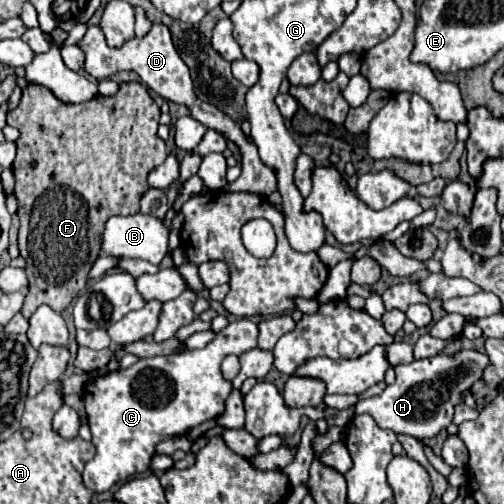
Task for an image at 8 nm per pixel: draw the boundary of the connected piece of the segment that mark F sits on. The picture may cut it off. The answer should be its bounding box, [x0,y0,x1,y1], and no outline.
[7,82,169,318]

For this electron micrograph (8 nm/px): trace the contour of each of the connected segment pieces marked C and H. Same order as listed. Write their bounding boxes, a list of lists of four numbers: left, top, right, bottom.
[[83,318,257,494],[355,350,489,440]]

